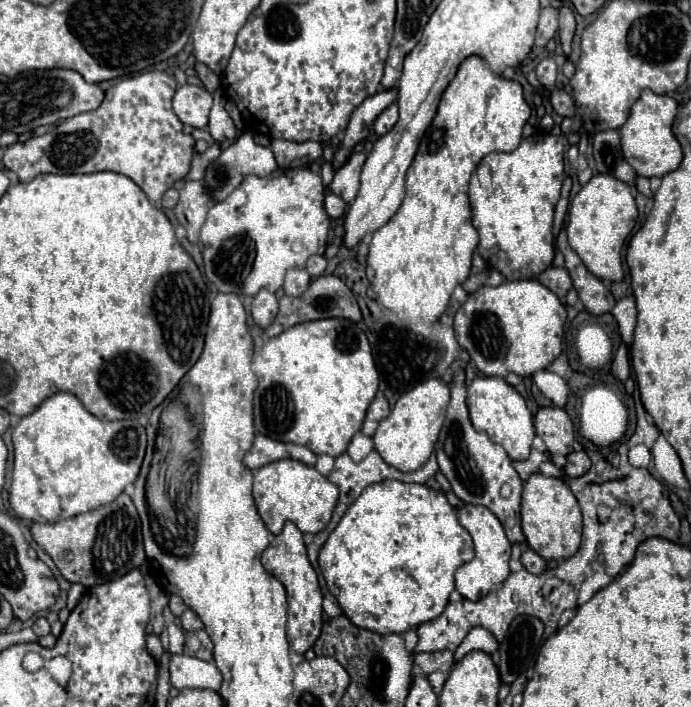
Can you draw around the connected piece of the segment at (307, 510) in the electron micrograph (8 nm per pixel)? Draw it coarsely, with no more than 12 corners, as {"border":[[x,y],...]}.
{"border":[[284,458],[254,474],[254,502],[272,534],[284,522],[326,528],[338,486]]}

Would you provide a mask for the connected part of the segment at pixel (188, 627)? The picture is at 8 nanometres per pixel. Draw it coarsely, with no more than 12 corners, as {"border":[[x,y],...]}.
{"border":[[186,610],[180,618],[186,632],[204,628],[194,610]]}

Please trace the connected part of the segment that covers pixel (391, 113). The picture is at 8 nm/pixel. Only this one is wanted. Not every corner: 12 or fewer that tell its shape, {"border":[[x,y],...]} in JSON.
{"border":[[390,106],[376,118],[378,136],[390,132],[398,122],[398,106]]}

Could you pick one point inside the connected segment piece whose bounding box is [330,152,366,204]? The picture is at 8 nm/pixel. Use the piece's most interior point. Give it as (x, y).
(346, 182)

